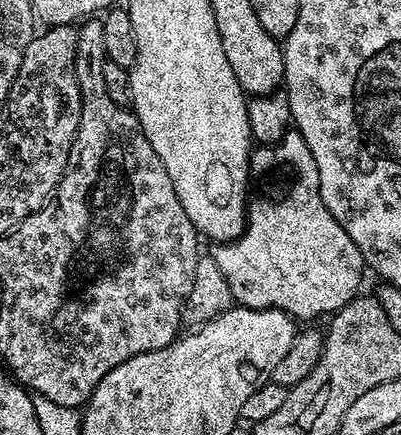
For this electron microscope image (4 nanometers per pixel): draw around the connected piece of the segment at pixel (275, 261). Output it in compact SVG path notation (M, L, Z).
M290 129L277 143L257 146L249 158L248 173L251 182L260 183L260 188L251 192L244 231L231 242L217 242L210 251L210 258L222 269L226 285L230 285L233 300L250 309L273 307L297 321L319 315L328 317L345 307L361 290L360 278L366 272L366 264L362 253L358 253L358 245L350 241L350 233L326 209L320 196L318 165L314 165L314 157L300 132Z

